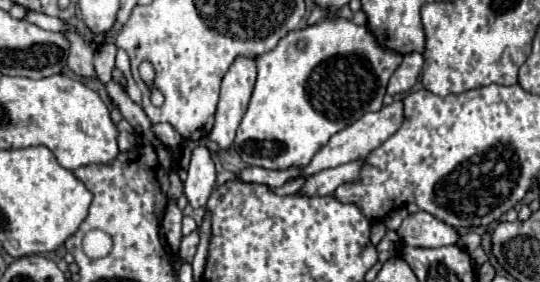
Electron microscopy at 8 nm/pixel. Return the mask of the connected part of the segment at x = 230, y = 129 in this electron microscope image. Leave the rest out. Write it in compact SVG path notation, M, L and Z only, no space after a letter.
M236 58L222 80L220 102L216 108L216 122L208 138L222 150L234 142L236 128L248 108L248 100L256 82L256 62L252 58Z

